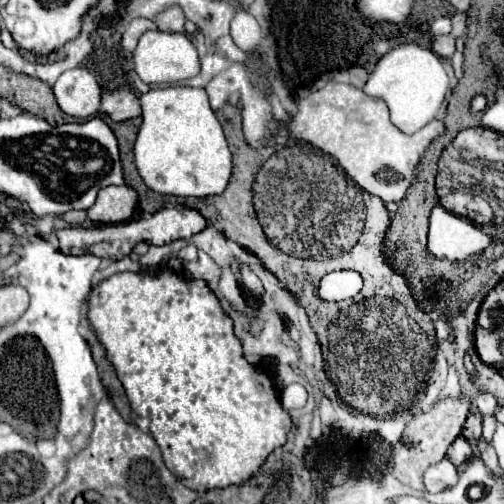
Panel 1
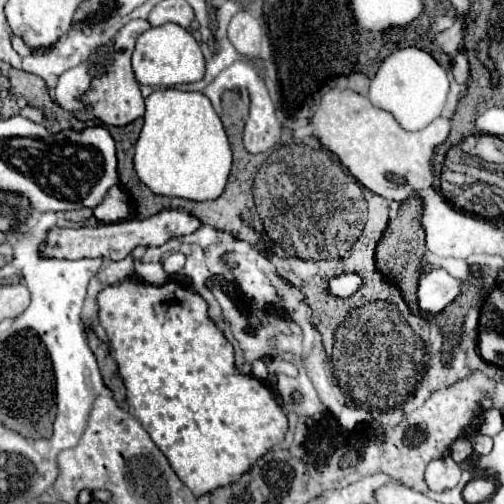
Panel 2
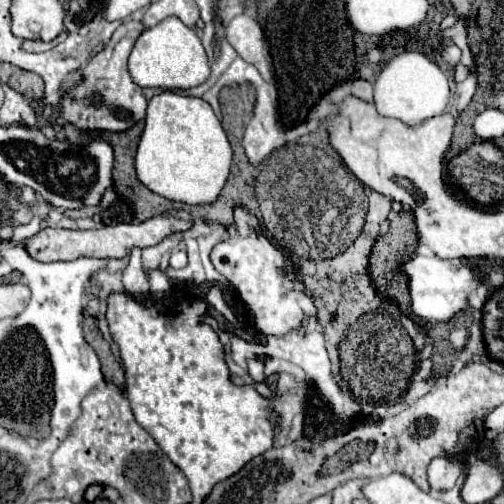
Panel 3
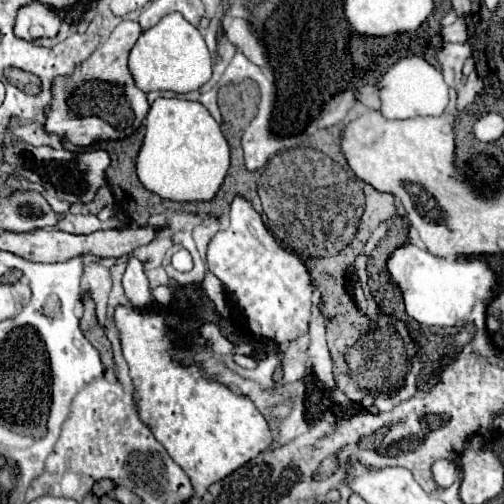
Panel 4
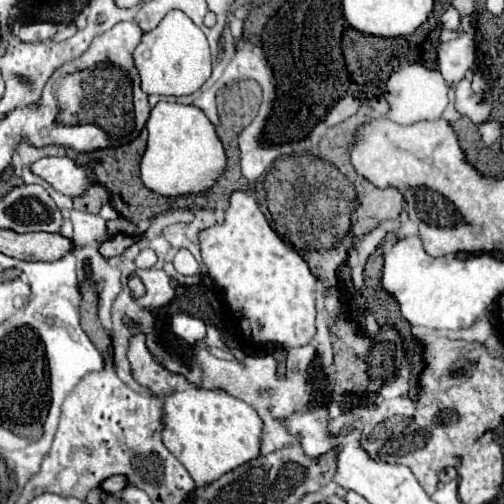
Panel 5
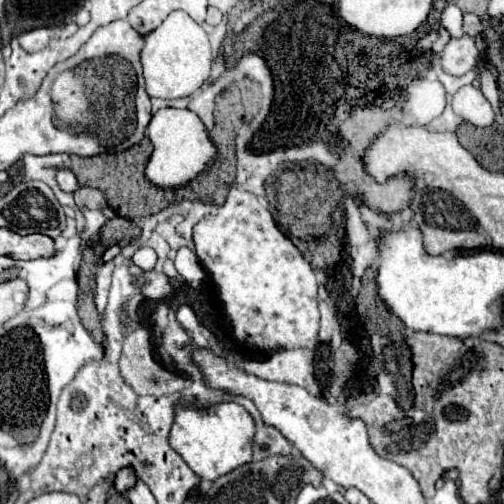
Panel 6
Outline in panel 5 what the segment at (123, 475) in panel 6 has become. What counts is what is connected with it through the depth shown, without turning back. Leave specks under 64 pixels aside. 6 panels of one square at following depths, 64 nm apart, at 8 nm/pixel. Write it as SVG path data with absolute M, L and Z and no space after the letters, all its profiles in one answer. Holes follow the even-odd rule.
M112 476L110 480L104 480L102 482L102 488L104 488L104 492L118 494L118 492L122 492L126 488L126 484L128 484L128 478L126 476Z

